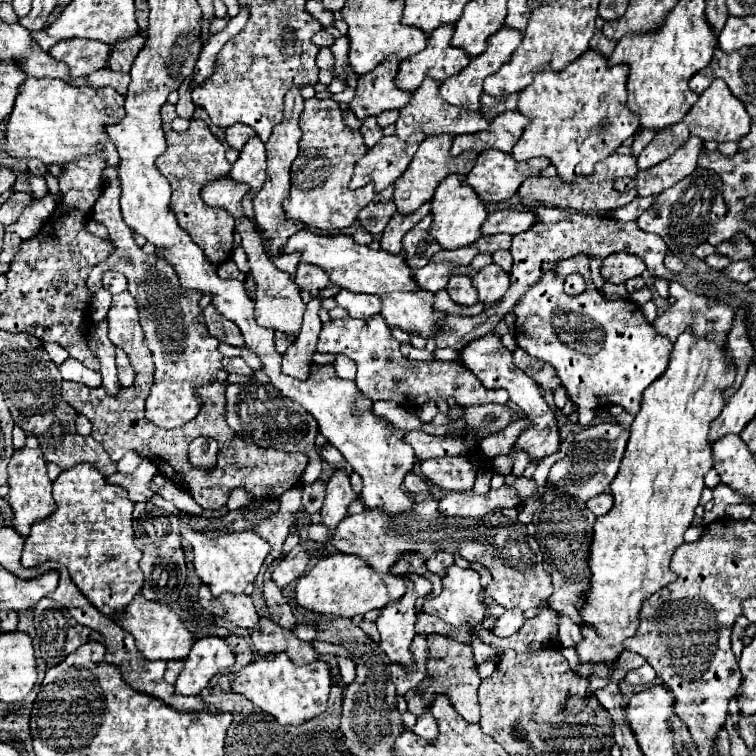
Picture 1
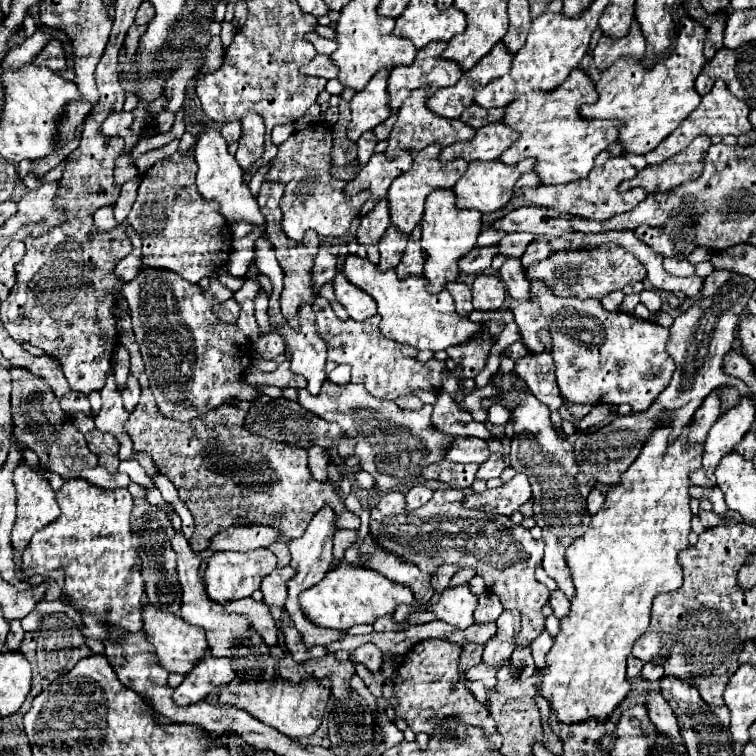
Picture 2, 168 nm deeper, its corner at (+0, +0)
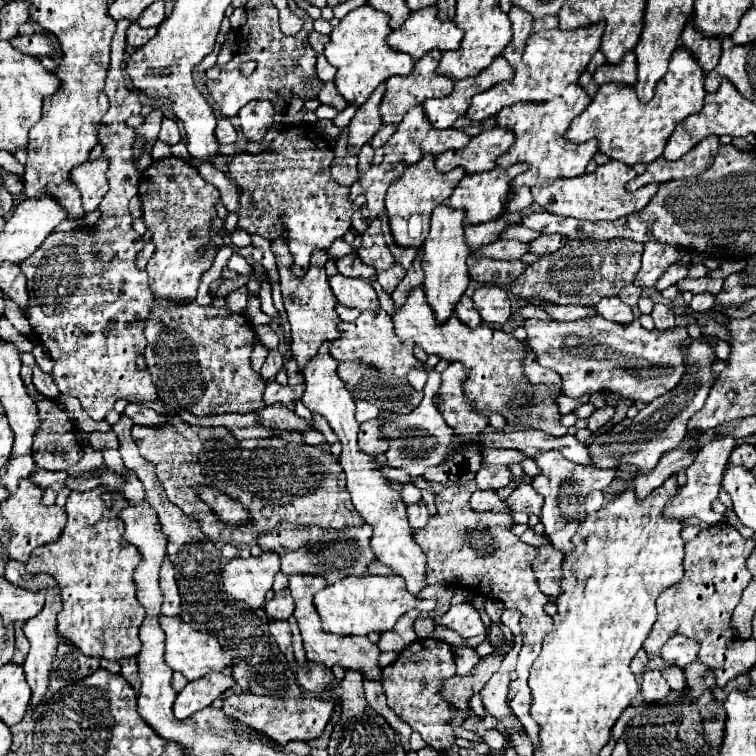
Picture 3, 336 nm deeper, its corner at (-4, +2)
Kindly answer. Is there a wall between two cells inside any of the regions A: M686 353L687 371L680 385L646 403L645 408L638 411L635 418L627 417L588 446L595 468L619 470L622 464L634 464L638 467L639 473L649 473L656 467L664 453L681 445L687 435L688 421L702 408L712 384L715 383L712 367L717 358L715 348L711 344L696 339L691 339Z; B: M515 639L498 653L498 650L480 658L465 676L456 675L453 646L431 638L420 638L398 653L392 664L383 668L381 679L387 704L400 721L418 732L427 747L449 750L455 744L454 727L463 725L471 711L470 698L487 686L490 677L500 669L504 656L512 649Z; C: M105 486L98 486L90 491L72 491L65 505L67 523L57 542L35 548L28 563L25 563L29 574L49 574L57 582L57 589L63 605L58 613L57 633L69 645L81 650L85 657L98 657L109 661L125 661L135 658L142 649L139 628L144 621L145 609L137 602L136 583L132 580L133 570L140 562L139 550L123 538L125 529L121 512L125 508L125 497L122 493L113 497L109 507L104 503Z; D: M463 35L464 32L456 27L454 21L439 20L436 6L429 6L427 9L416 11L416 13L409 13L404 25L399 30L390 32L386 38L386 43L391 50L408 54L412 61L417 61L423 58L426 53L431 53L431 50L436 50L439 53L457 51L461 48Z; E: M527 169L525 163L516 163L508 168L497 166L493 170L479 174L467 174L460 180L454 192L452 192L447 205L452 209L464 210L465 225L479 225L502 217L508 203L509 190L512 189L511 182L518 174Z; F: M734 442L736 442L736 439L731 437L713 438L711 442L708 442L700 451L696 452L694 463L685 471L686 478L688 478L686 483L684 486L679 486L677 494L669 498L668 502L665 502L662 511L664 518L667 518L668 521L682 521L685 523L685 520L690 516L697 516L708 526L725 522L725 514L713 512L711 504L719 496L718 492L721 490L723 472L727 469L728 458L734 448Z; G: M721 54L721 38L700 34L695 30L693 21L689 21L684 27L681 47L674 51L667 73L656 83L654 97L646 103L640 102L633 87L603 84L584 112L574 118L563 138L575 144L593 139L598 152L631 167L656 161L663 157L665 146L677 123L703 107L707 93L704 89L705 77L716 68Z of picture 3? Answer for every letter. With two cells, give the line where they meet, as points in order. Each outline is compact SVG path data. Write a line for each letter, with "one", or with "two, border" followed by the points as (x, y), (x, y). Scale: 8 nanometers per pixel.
A: one
B: two, border (455, 675), (450, 676), (436, 690), (452, 710), (448, 722), (454, 726)
C: one
D: one
E: one
F: one
G: two, border (681, 47), (692, 56), (705, 76)

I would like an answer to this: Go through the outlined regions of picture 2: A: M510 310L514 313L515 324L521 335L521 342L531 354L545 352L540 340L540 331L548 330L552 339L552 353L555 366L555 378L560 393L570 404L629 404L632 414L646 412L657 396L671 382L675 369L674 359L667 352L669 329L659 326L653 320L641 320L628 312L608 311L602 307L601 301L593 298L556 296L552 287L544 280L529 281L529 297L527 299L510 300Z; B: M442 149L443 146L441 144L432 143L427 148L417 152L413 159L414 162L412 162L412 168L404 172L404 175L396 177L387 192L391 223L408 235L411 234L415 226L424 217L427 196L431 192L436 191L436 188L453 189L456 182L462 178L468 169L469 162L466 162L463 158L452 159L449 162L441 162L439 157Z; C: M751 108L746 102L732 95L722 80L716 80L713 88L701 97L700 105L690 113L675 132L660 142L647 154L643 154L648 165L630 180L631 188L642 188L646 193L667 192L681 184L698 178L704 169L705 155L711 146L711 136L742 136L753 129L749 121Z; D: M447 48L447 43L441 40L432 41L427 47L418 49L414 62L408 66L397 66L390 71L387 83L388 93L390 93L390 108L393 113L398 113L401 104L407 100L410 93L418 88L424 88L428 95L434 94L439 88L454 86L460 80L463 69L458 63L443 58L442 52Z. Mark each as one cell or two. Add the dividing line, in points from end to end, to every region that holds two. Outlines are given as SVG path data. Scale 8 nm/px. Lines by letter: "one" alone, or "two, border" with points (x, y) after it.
A: one
B: one
C: two, border (709, 137), (700, 134), (672, 157), (648, 165)
D: one

